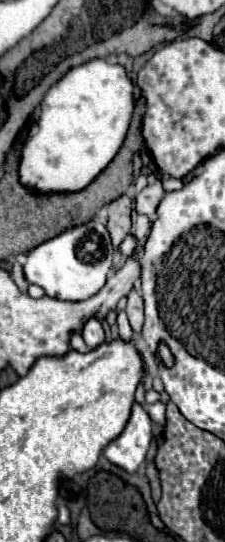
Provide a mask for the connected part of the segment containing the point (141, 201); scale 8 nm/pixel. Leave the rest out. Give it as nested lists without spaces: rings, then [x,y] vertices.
[[[151,181],[141,193],[137,193],[135,197],[135,211],[139,215],[155,215],[155,209],[159,205],[159,201],[163,199],[163,187],[161,187],[161,181]]]

